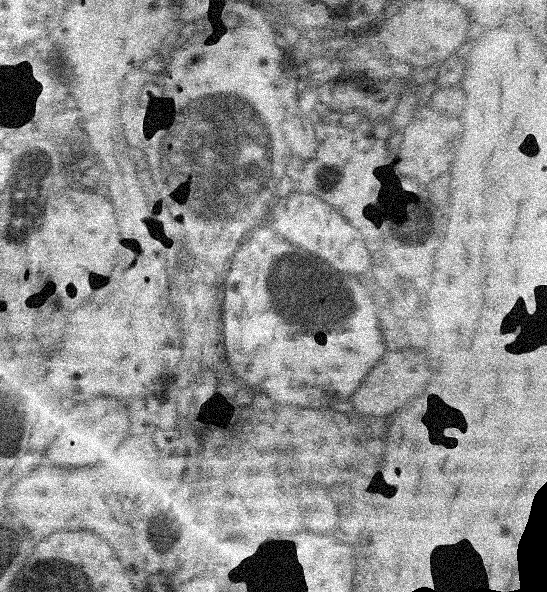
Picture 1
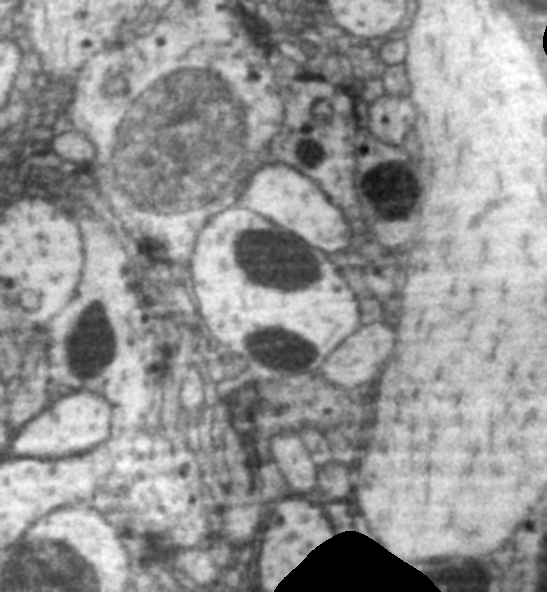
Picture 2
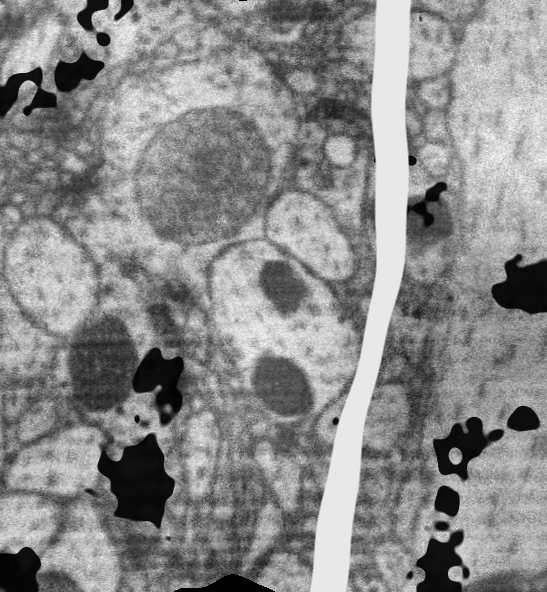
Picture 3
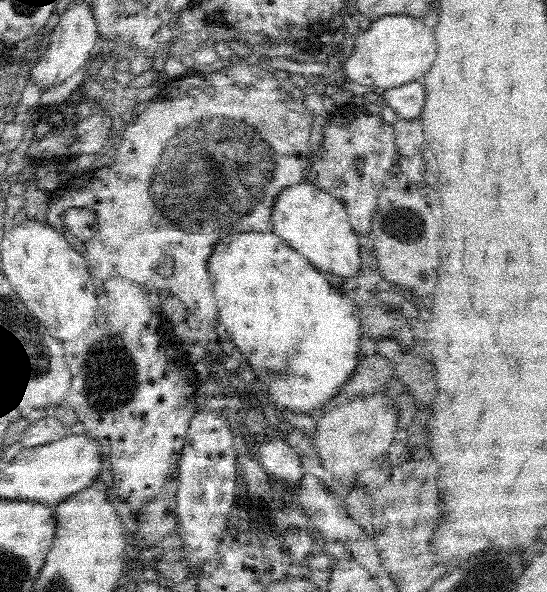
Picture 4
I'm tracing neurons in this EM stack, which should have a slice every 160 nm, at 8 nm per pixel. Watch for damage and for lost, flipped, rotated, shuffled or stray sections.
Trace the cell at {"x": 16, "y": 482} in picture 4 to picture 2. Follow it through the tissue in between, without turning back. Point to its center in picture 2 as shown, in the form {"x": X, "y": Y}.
{"x": 72, "y": 423}

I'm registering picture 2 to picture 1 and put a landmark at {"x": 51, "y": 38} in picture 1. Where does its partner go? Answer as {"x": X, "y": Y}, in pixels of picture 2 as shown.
{"x": 21, "y": 23}

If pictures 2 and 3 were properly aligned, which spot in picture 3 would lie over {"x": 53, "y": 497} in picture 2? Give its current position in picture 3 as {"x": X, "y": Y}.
{"x": 57, "y": 524}

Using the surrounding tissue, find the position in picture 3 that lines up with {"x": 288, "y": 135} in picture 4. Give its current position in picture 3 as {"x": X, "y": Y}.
{"x": 273, "y": 132}

